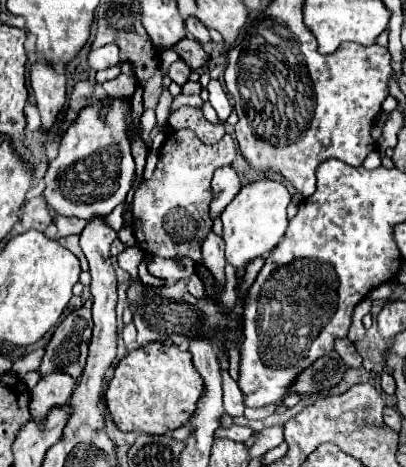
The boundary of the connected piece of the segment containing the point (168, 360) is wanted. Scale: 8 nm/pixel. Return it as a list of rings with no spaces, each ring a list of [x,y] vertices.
[[[151,342],[147,346],[131,350],[115,368],[113,378],[105,390],[105,404],[111,420],[121,432],[137,432],[137,434],[165,434],[189,422],[195,412],[195,404],[203,392],[203,378],[197,374],[191,362],[191,354],[179,350],[177,346],[167,346],[165,352],[159,350],[161,344]]]

